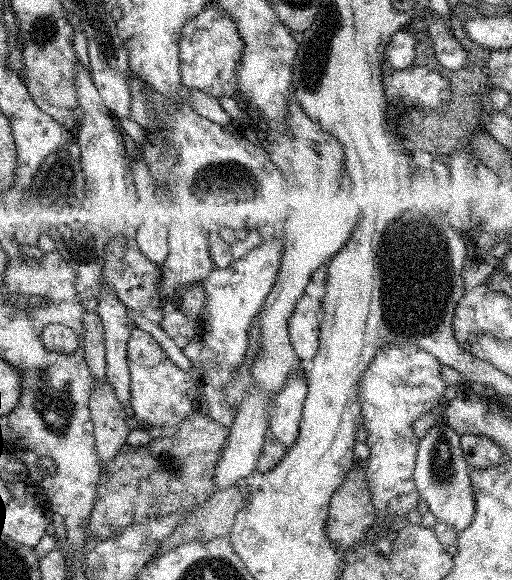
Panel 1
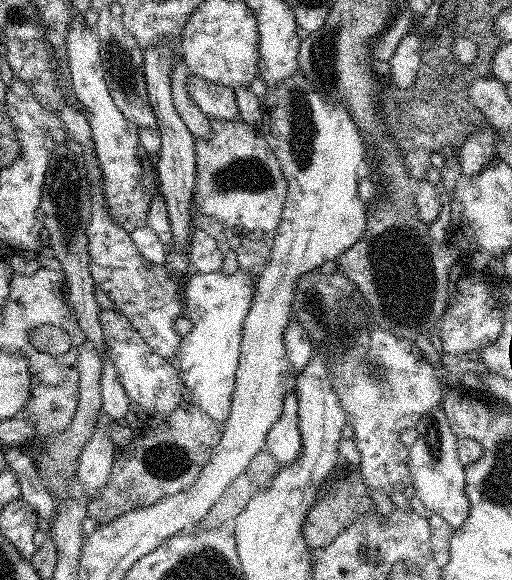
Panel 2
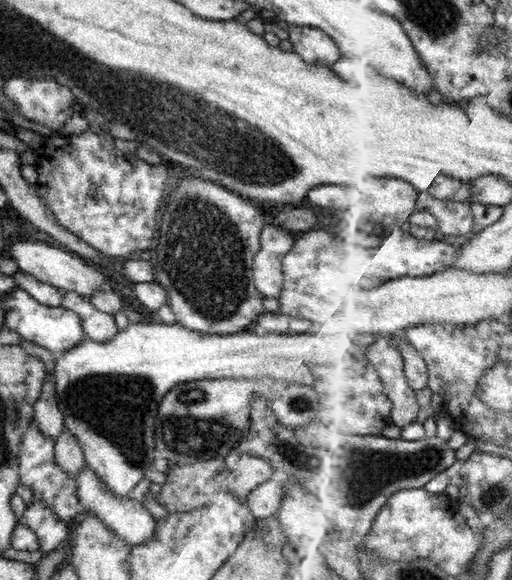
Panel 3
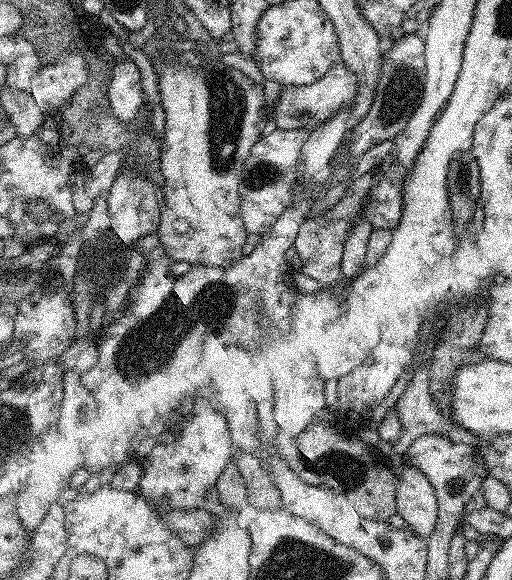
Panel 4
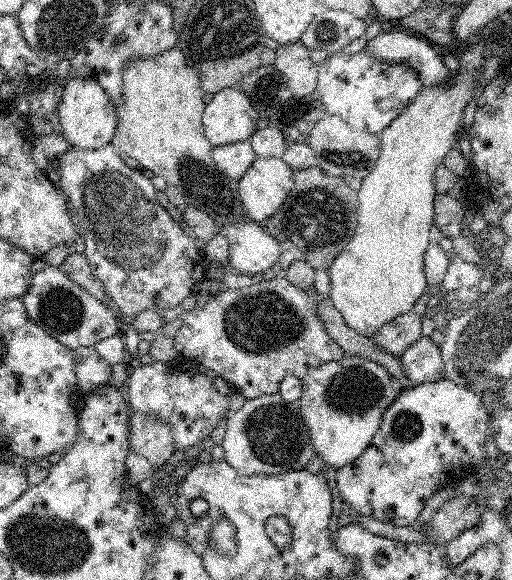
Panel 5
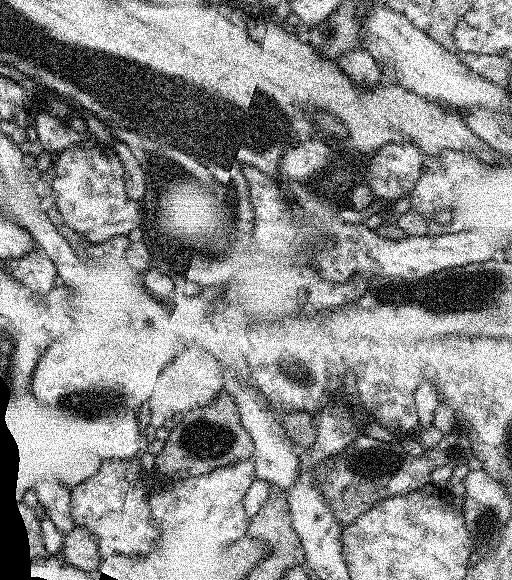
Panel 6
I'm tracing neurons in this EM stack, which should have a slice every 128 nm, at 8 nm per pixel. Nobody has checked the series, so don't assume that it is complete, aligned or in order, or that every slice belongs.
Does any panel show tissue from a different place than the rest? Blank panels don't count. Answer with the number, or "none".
5

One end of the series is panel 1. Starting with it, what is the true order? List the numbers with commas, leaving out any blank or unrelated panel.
1, 2, 4, 6, 3

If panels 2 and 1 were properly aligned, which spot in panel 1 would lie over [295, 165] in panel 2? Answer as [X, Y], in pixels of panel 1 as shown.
[287, 167]

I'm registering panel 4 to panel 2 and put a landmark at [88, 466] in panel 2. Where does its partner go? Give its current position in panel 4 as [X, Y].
[421, 481]

